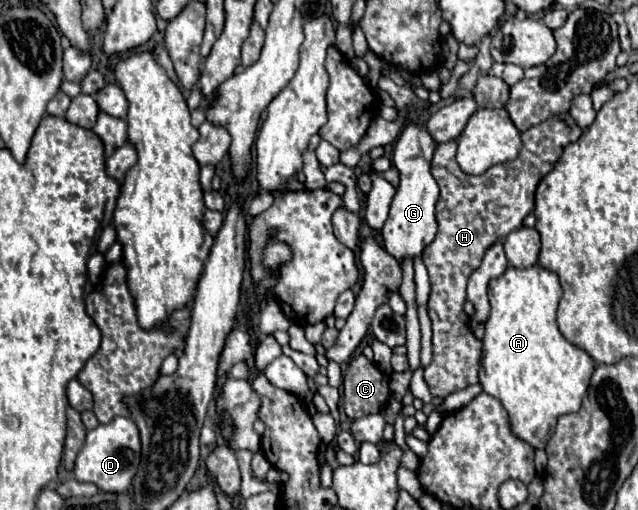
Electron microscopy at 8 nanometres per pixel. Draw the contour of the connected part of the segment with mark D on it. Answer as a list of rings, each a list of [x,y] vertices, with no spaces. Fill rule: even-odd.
[[[117,416],[109,424],[99,424],[95,430],[87,432],[85,446],[81,448],[75,460],[75,478],[79,482],[91,482],[103,492],[125,492],[139,468],[141,462],[141,442],[139,430],[131,418]]]

